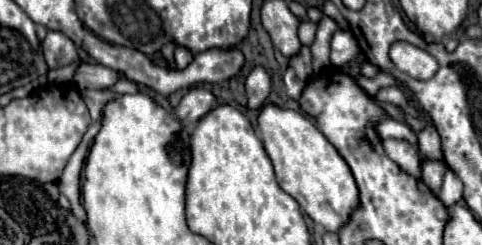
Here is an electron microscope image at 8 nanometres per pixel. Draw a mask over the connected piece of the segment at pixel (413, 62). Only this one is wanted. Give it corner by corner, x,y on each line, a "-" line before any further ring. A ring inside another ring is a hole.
395,42
391,46
389,56
399,70
405,73
407,71
407,74
419,80
434,76
439,68
439,64
431,54
427,54
417,46
411,46
409,42

